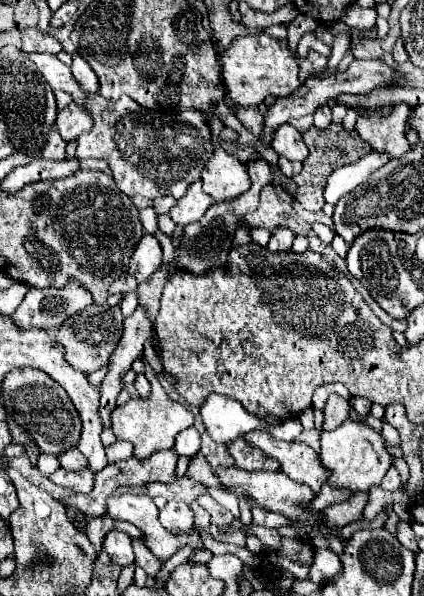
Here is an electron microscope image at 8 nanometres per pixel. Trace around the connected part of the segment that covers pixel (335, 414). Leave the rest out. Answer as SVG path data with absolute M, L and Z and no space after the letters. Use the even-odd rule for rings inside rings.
M331 394L325 404L325 420L343 420L343 414L349 412L349 402L337 394Z

